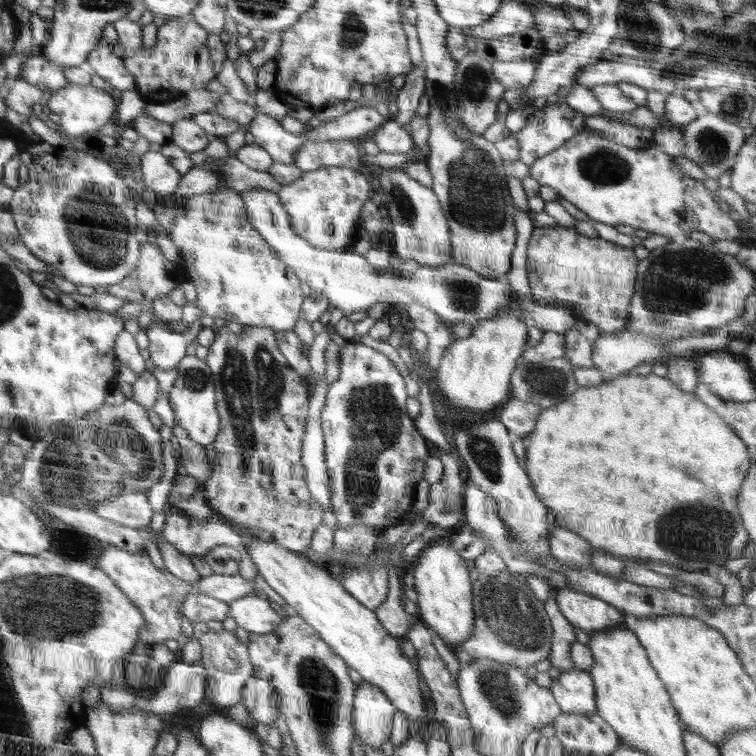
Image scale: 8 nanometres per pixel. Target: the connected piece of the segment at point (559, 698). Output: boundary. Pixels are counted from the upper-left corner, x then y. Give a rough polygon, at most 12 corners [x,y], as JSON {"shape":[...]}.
{"shape":[[589,671],[560,673],[549,689],[563,713],[597,710]]}

